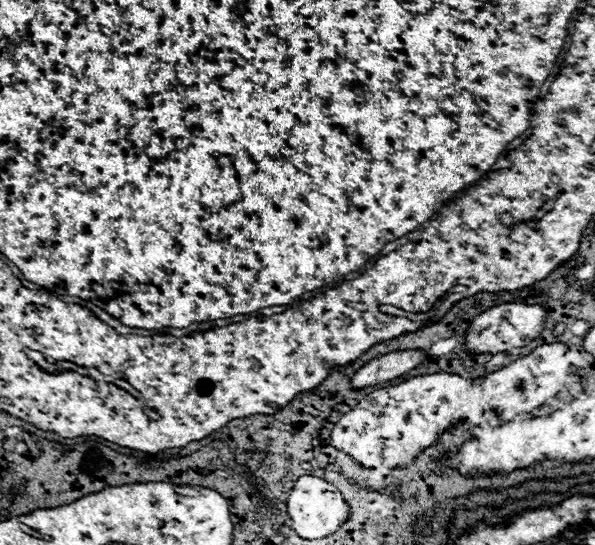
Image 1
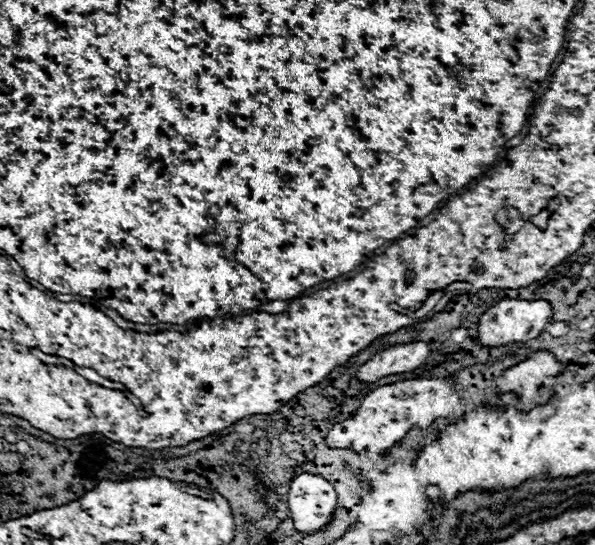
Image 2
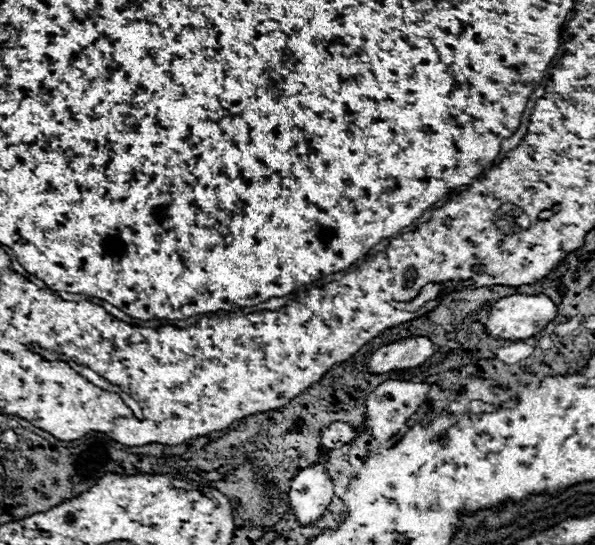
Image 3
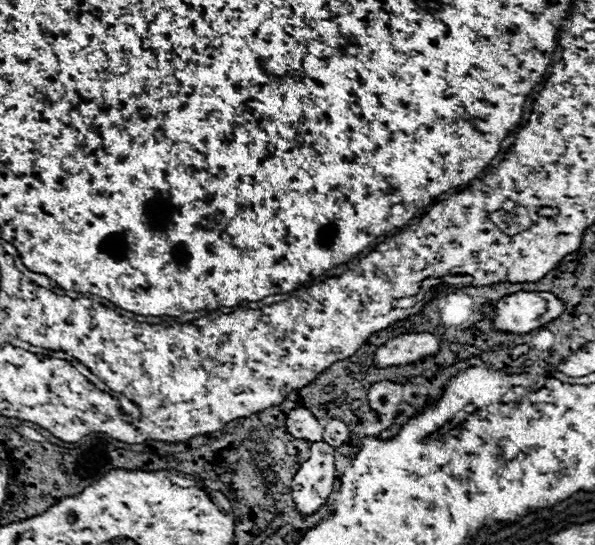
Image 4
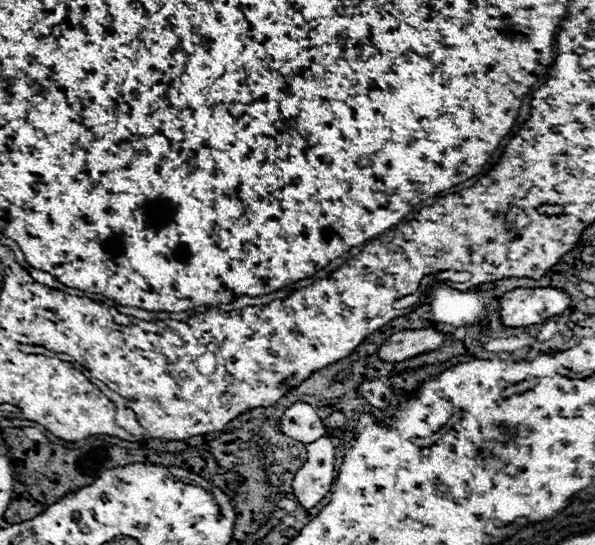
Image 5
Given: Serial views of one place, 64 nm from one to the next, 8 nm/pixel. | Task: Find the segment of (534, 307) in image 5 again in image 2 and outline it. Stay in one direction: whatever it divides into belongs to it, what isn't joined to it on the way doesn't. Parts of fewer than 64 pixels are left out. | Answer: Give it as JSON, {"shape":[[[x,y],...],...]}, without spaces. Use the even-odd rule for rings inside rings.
{"shape":[[[500,300],[496,306],[492,306],[488,312],[480,316],[478,322],[478,336],[476,342],[486,346],[486,348],[496,348],[496,346],[506,346],[512,342],[528,342],[540,336],[540,332],[546,328],[546,324],[552,318],[552,308],[546,300]]]}

